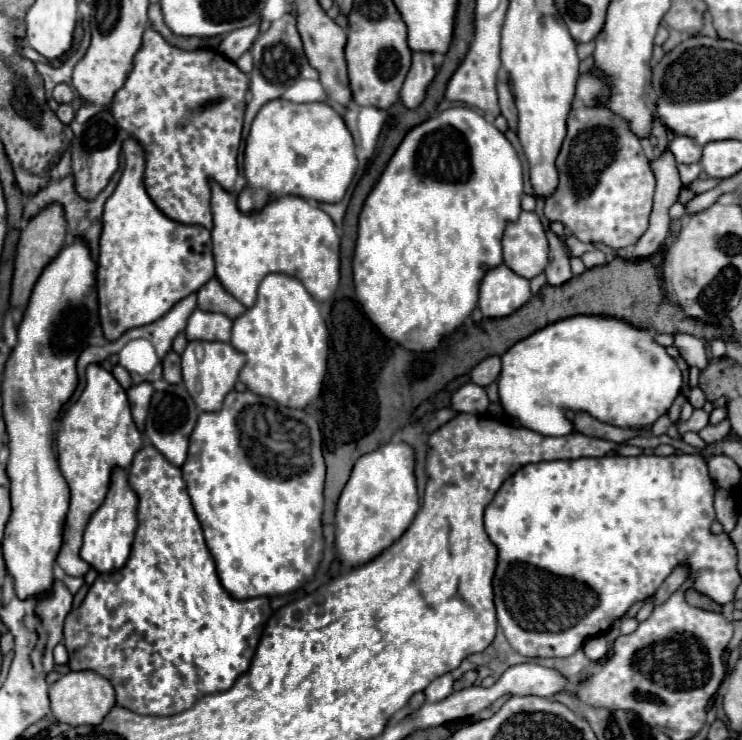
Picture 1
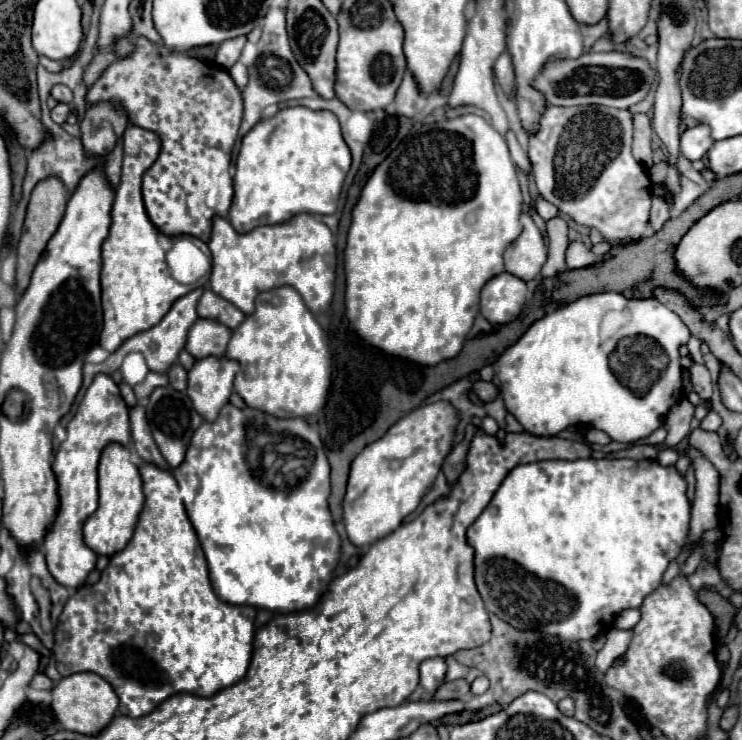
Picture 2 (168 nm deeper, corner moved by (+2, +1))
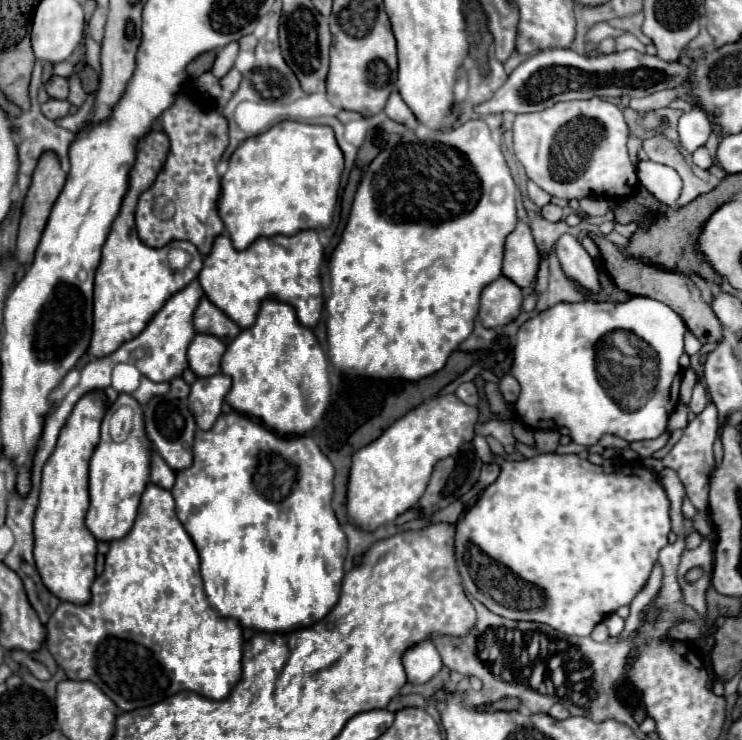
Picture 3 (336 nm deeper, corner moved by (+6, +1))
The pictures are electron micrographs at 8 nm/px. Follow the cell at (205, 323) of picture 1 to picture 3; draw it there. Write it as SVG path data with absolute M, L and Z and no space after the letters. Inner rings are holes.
M196 334L188 348L188 366L196 376L212 376L220 372L220 358L226 344L212 334Z

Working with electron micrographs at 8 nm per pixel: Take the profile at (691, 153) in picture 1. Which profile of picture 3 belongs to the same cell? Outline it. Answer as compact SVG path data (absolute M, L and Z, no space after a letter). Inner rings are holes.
M692 108L690 112L686 112L678 122L680 144L688 152L694 152L696 148L704 146L708 136L710 136L710 132L712 132L712 126L710 126L708 116L698 108Z

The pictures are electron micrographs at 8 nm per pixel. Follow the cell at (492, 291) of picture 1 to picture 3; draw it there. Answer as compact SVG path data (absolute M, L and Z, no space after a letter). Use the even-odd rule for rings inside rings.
M506 276L496 278L482 290L478 318L486 328L506 326L520 314L522 290Z

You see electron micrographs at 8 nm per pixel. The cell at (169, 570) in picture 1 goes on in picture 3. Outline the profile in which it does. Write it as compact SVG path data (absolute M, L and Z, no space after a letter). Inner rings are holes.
M152 482L146 486L132 530L122 540L110 542L110 550L106 554L104 572L92 584L92 598L86 604L82 604L82 606L80 604L62 602L56 608L56 612L50 616L50 620L46 624L46 646L48 646L50 654L54 656L56 664L66 672L66 676L70 680L90 680L90 682L98 684L98 688L104 690L104 694L124 712L136 710L136 708L142 708L142 706L150 706L150 704L156 704L156 702L162 702L164 698L174 696L176 692L182 692L182 690L196 692L196 694L200 694L204 698L210 698L210 700L224 700L232 692L234 684L240 680L240 674L242 674L242 664L240 664L242 662L242 626L234 618L220 616L210 606L210 602L206 598L206 592L204 592L204 586L202 586L202 578L200 578L200 562L198 562L196 546L194 546L192 538L188 536L188 532L184 530L182 522L176 516L174 498L172 498L170 490L160 488L160 486L152 484Z

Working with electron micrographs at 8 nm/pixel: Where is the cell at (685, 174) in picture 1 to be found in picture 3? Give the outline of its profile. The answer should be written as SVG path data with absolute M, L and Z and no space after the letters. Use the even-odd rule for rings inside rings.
M704 146L698 148L698 150L692 154L692 162L694 162L696 166L700 166L700 168L710 168L710 166L712 166L712 158L710 158L710 154L706 152Z

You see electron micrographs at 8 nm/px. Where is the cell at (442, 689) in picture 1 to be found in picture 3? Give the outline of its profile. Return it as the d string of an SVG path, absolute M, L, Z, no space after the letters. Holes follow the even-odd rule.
M430 640L420 642L414 648L406 650L402 662L404 662L406 674L408 674L408 682L412 682L412 684L424 684L424 682L432 680L442 668L438 650L434 648L434 644Z

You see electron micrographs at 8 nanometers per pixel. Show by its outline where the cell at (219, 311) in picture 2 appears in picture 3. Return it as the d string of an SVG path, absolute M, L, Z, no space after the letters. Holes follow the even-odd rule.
M202 296L196 312L194 312L194 328L196 332L214 332L224 342L234 340L238 336L240 326L230 320L218 306L214 306L206 296Z

